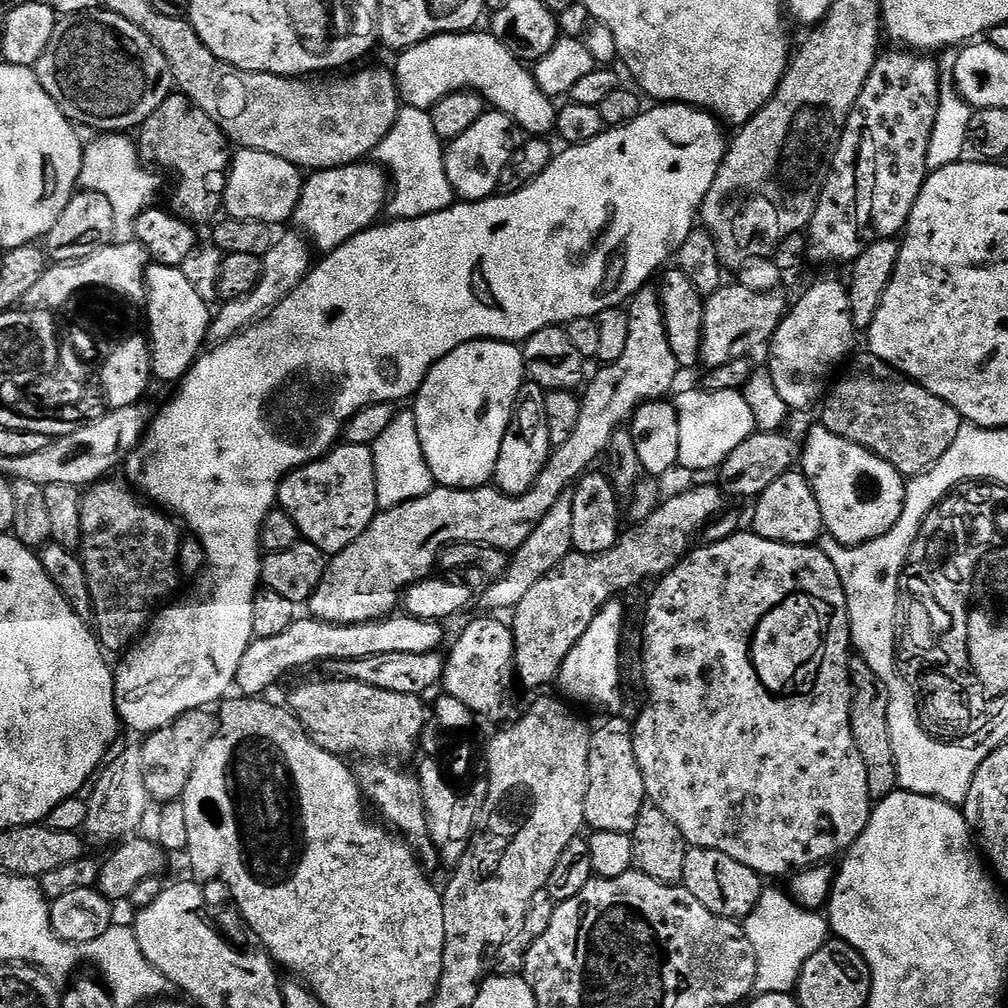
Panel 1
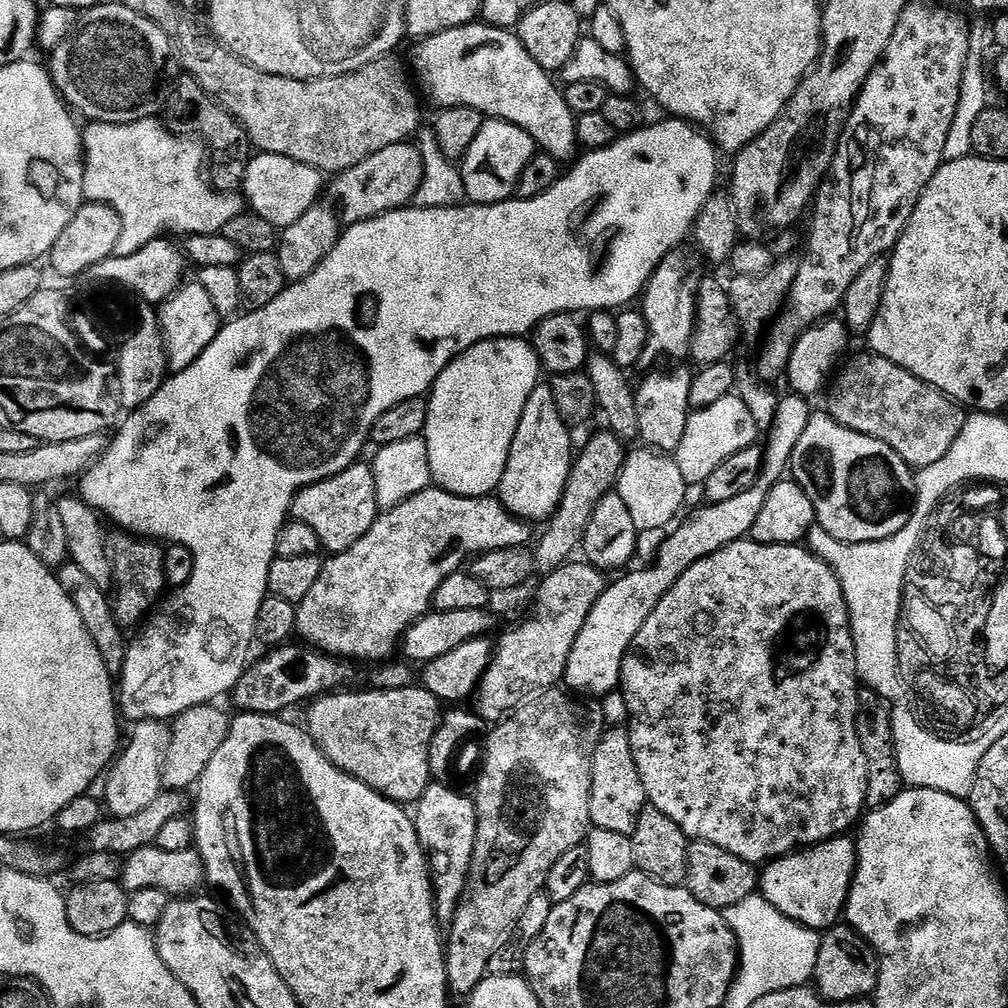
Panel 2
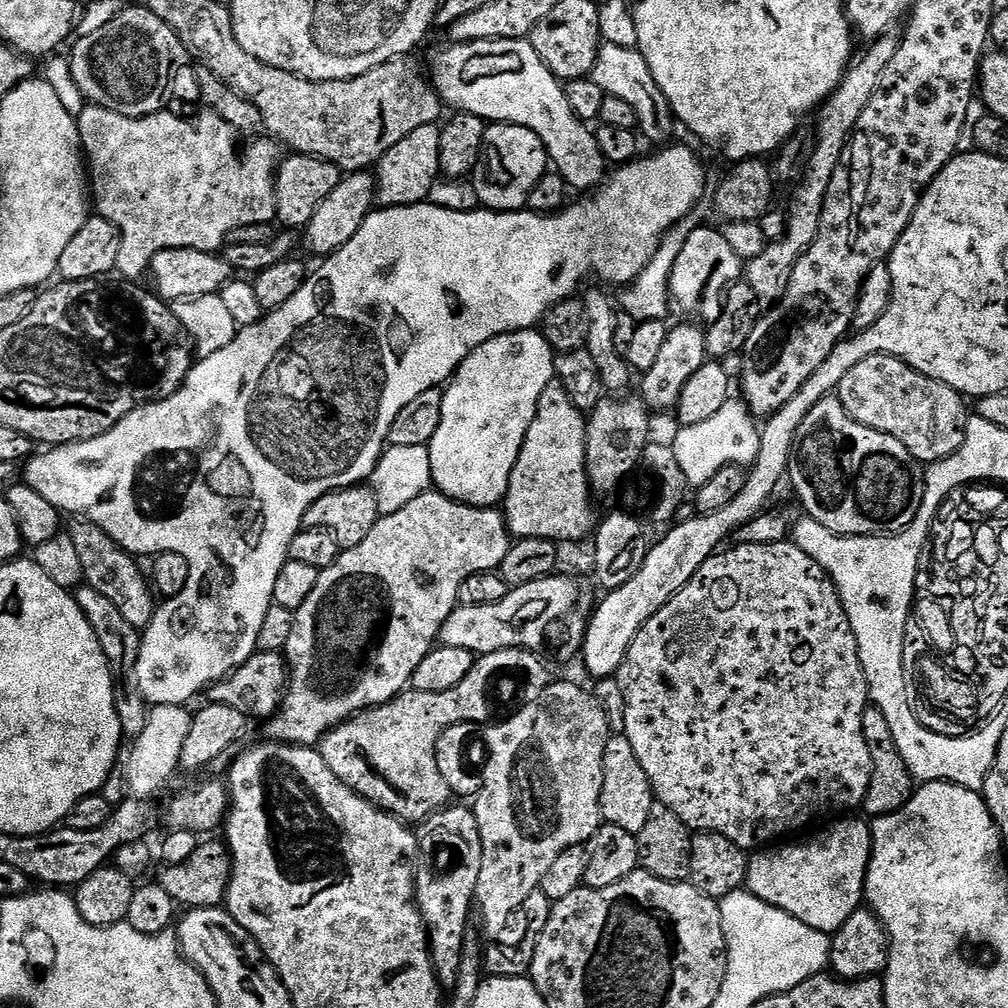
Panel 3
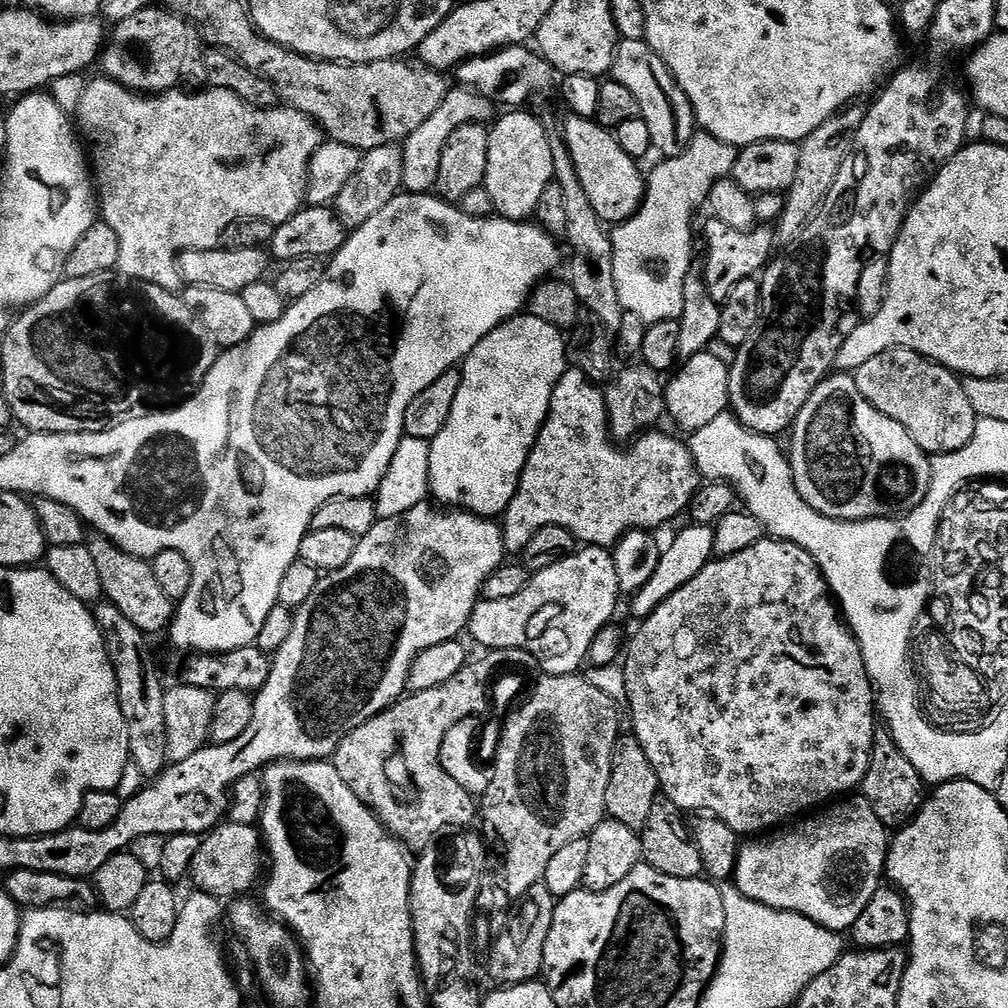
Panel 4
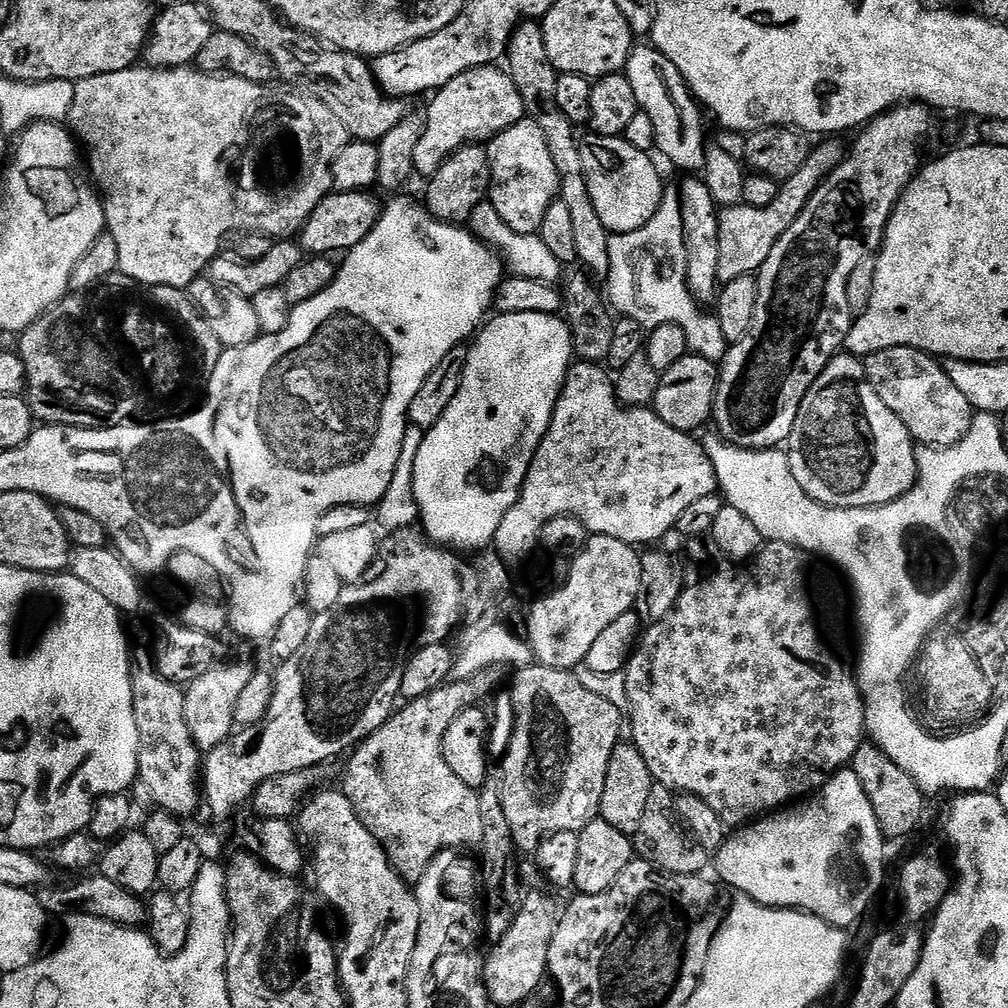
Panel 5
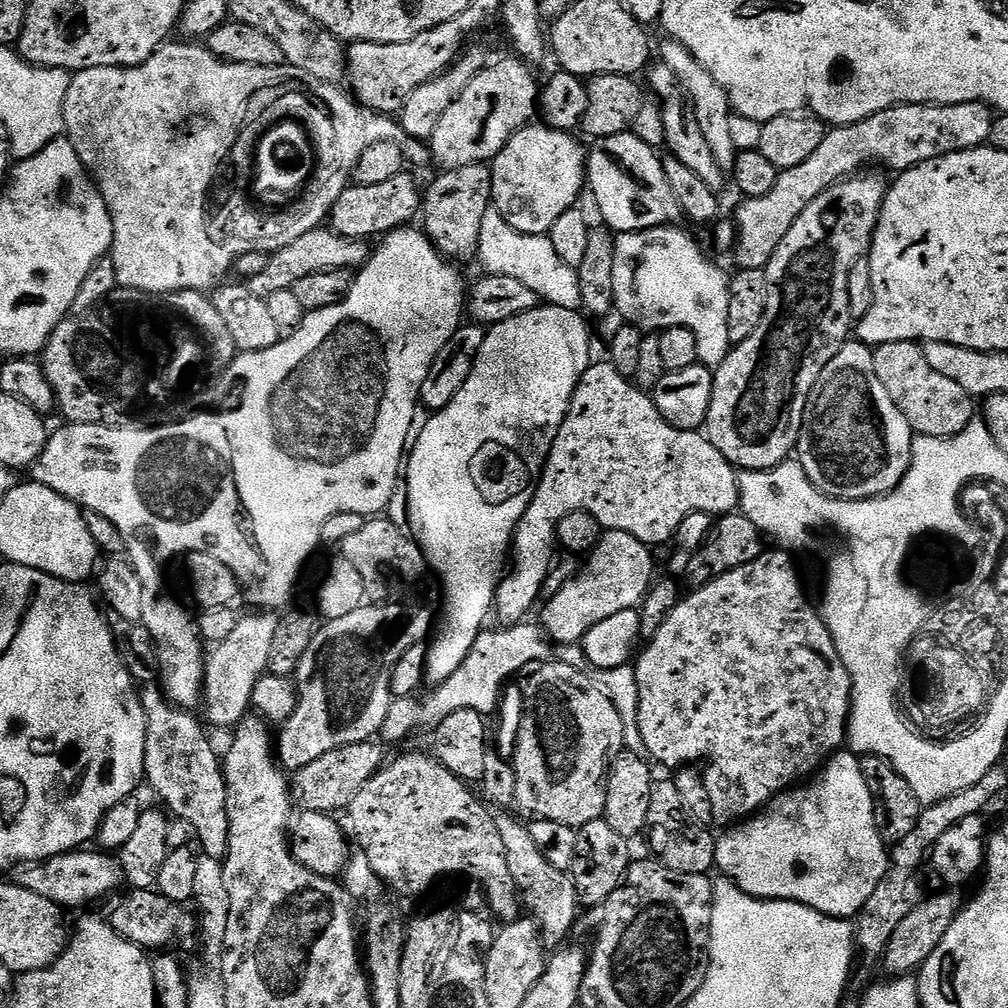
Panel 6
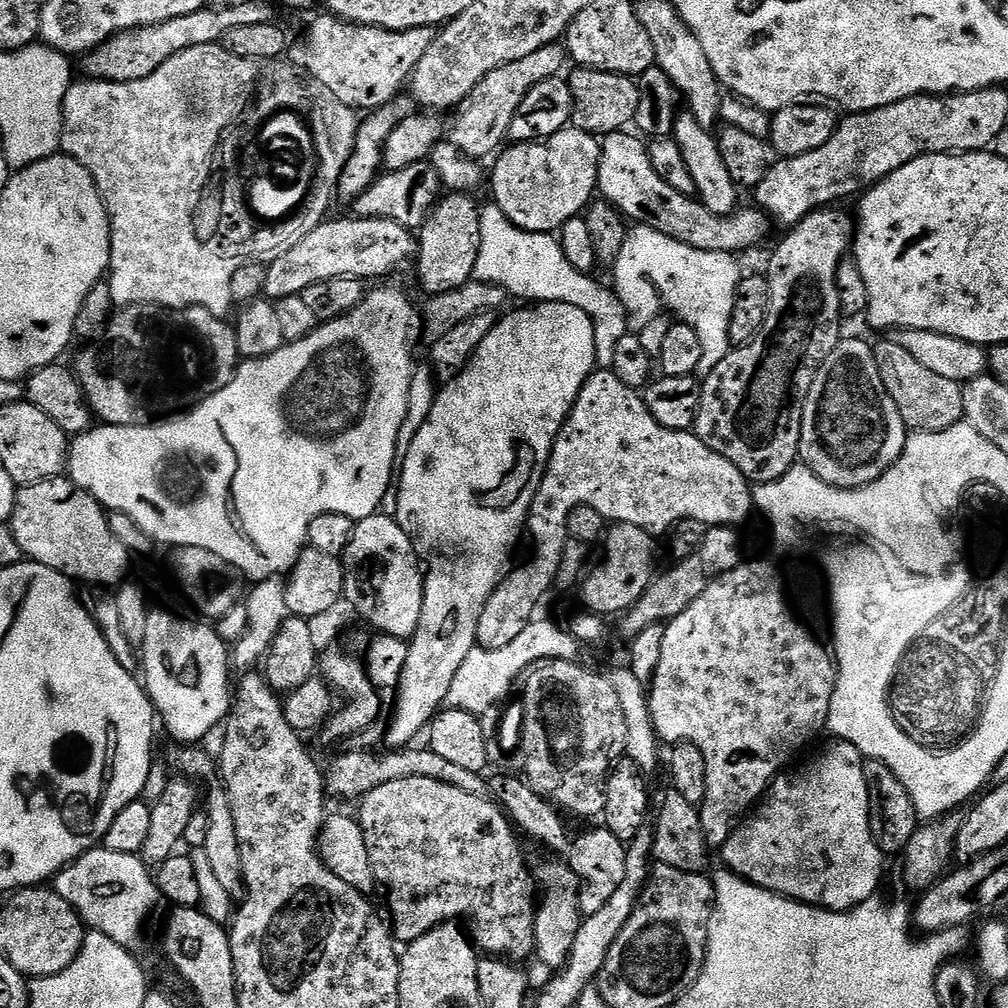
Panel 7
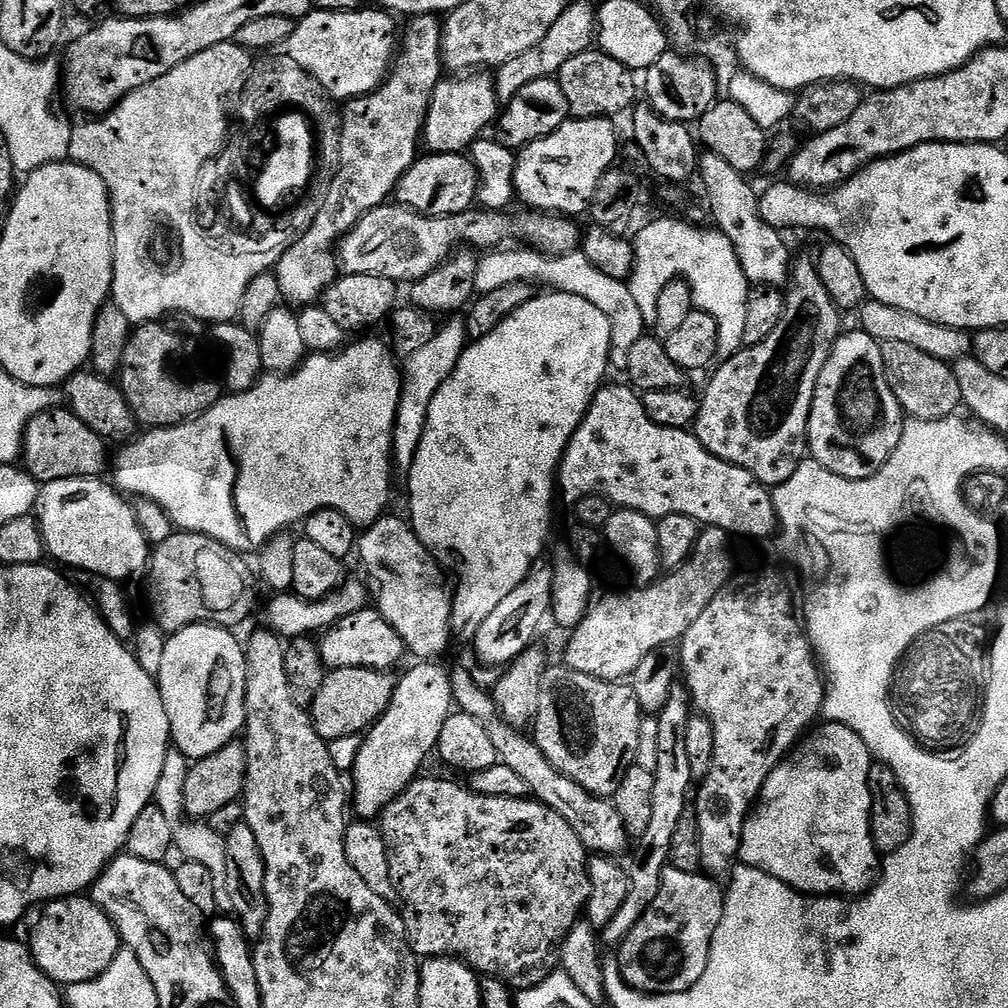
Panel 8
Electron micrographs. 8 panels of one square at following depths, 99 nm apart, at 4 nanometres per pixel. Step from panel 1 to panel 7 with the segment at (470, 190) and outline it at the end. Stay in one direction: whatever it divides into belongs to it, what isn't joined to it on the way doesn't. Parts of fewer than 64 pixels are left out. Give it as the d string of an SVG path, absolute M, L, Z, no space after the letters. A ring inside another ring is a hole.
M575 126L566 127L545 140L513 143L512 148L505 147L495 157L492 174L490 170L491 199L519 228L527 232L559 233L564 224L577 219L597 195L600 145L601 141L593 133Z

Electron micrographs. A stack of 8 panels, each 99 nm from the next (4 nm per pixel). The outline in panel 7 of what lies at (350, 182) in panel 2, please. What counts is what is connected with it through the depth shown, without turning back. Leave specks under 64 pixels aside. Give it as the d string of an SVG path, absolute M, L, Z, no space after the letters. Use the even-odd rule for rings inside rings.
M557 42L542 46L542 50L534 50L534 54L526 54L526 58L518 58L518 62L506 62L506 66L498 66L498 70L486 74L486 78L482 78L482 82L478 82L478 86L474 86L468 99L459 105L458 111L455 113L455 115L457 114L456 121L450 124L450 140L454 146L460 148L461 153L467 157L481 158L480 156L488 155L491 157L509 139L508 131L514 122L514 114L518 114L518 106L522 106L522 98L526 98L526 94L534 86L538 86L538 82L551 76L561 75L565 71L563 69L564 60L566 64L565 45Z

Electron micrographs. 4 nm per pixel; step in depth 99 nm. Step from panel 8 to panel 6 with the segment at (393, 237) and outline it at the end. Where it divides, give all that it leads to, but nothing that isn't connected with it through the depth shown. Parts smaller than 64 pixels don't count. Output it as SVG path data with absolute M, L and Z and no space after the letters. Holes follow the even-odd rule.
M331 227L315 228L302 234L302 238L297 238L295 242L290 242L290 246L282 246L282 250L271 253L266 262L266 270L262 270L262 274L254 274L254 278L247 281L248 288L258 294L258 298L267 300L270 294L293 288L302 278L310 278L310 274L335 268L359 269L369 258L368 246L365 241L355 240L353 236L339 236Z

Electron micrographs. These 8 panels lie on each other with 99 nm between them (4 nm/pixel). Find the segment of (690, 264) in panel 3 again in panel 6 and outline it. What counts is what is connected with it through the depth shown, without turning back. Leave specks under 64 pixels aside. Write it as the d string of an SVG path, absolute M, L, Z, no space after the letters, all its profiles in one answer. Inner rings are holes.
M983 102L899 104L893 108L882 110L878 114L870 114L870 118L862 118L862 122L829 127L824 133L818 150L814 150L814 154L810 154L810 158L806 158L806 162L793 168L783 169L778 182L774 182L770 194L749 196L739 201L741 204L737 206L736 216L734 215L734 223L738 229L734 249L737 265L740 268L767 268L774 250L778 250L778 242L782 242L782 238L786 238L790 226L794 226L794 222L798 222L798 214L802 214L802 210L806 210L806 206L810 206L810 202L814 202L814 198L818 198L818 194L822 194L830 186L863 173L873 166L879 166L881 169L893 168L893 173L899 174L916 164L930 162L934 158L942 158L946 154L987 145L992 134L993 119L993 109Z

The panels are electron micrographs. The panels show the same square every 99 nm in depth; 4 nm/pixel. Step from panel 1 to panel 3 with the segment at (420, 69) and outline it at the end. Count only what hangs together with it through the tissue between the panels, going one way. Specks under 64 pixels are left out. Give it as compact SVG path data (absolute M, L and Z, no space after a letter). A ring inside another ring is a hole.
M527 39L522 40L479 40L469 44L449 43L449 48L444 48L436 56L436 61L430 68L430 79L440 95L441 101L448 104L457 113L469 112L485 122L497 124L517 124L526 126L538 134L542 146L548 151L551 167L559 172L560 177L568 183L569 189L584 188L592 190L605 179L606 161L602 150L598 148L598 142L593 129L583 120L579 120L570 110L570 102L566 102L564 84L556 79L538 58L534 46Z

